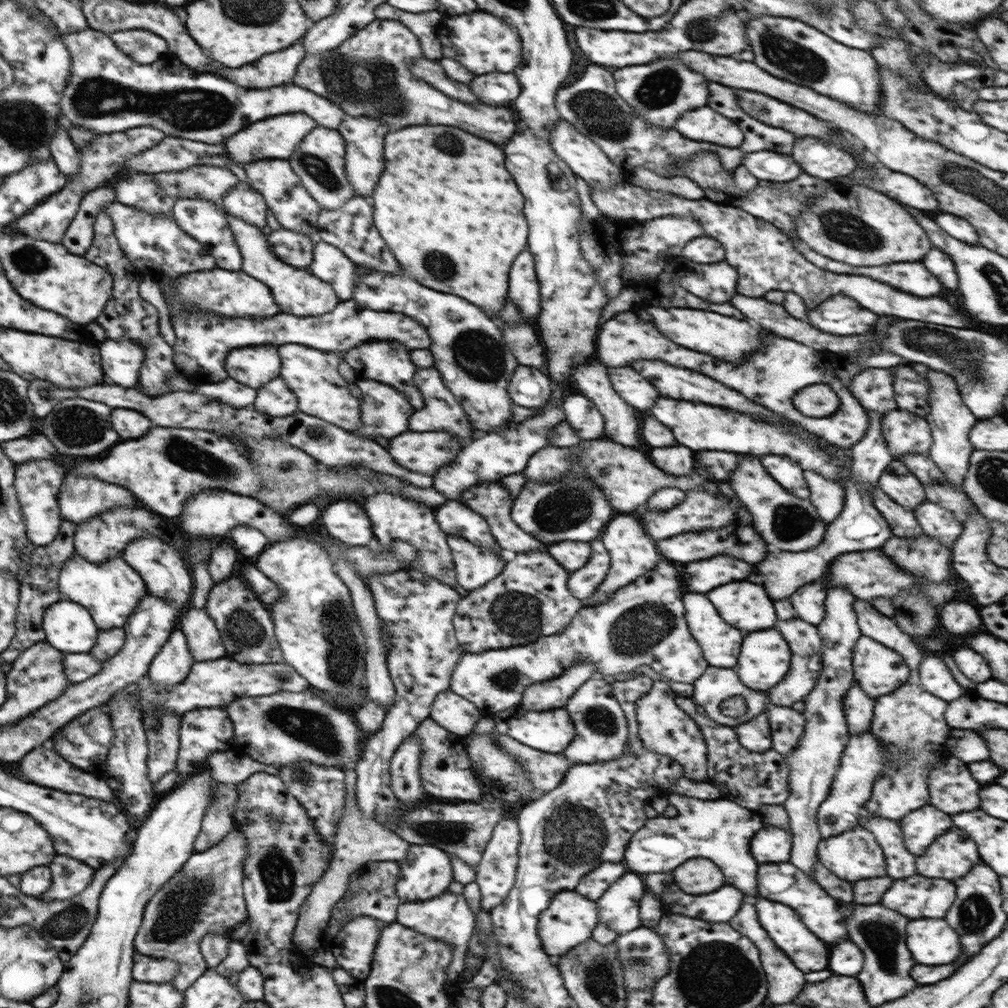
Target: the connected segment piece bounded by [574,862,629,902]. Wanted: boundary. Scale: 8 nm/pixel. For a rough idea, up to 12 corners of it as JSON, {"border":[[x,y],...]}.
{"border":[[602,862],[580,878],[574,891],[597,902],[627,872]]}

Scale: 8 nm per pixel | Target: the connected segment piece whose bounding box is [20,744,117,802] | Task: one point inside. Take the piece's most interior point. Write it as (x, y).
(44, 767)

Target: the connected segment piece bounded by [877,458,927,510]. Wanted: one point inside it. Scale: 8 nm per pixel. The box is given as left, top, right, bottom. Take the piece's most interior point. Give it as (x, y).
(899, 483)

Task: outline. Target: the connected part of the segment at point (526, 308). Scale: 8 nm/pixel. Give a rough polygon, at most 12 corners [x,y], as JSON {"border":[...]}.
{"border":[[534,258],[512,264],[507,299],[536,322],[541,311]]}

